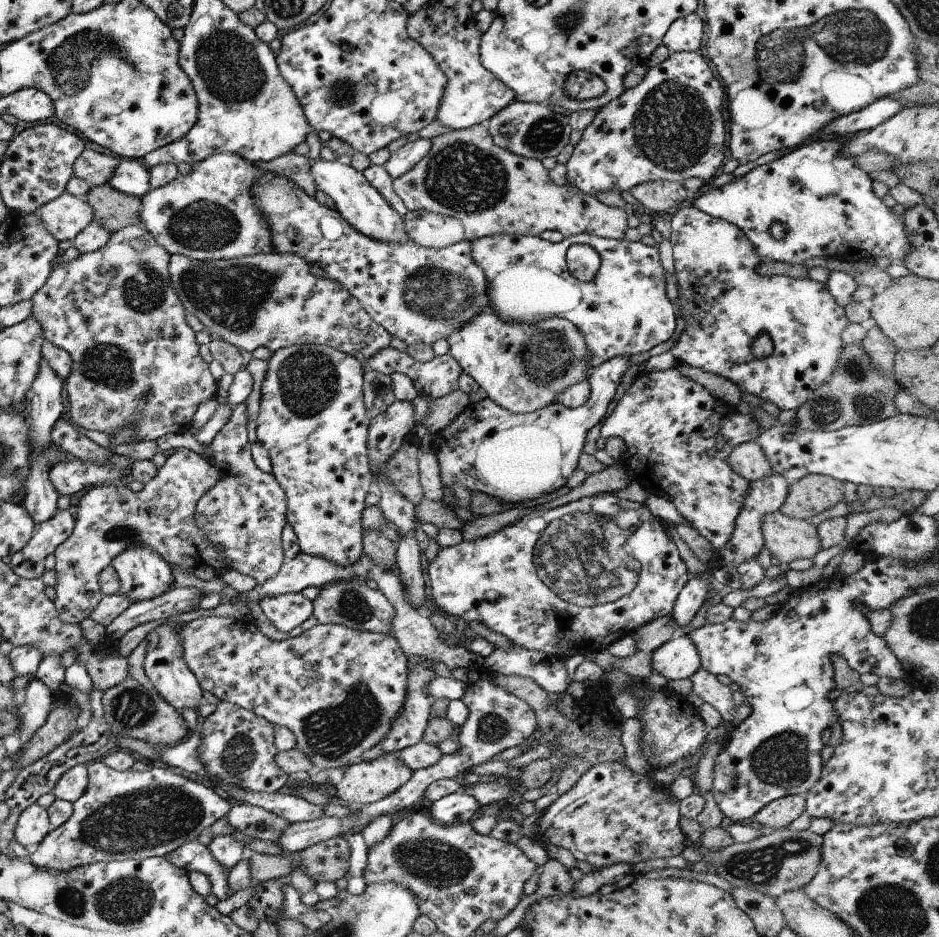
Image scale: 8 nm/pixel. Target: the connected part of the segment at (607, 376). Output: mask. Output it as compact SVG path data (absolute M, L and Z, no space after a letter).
M625 354L614 356L592 369L586 378L589 398L579 407L567 408L551 402L535 412L513 414L493 404L493 400L483 398L469 403L459 416L436 432L431 452L437 459L441 485L453 493L455 516L463 524L476 518L469 514L471 504L467 496L477 490L497 494L501 500L519 507L556 495L577 469L588 430L605 418L607 406L615 396L615 387L628 368L627 360Z

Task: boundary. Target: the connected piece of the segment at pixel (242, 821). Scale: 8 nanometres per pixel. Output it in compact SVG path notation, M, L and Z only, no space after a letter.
M232 802L225 818L234 831L271 844L277 844L281 832L289 826L280 816L247 803Z

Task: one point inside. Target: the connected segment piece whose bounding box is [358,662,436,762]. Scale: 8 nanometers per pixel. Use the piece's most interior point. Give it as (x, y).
(406, 729)

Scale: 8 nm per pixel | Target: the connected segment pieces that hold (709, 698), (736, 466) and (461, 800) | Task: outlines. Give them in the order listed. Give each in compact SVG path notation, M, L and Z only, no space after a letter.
M699 668L695 670L689 677L691 681L691 695L701 698L703 702L707 702L709 706L713 706L722 720L727 722L733 721L736 706L731 700L732 693L727 685L723 685L717 681L713 674Z
M754 441L735 446L727 458L727 464L729 464L729 468L733 468L733 472L737 472L737 476L741 476L747 482L773 474L767 460L765 460L763 450Z
M458 791L432 802L428 808L430 818L436 823L461 825L469 822L479 805L474 798Z

